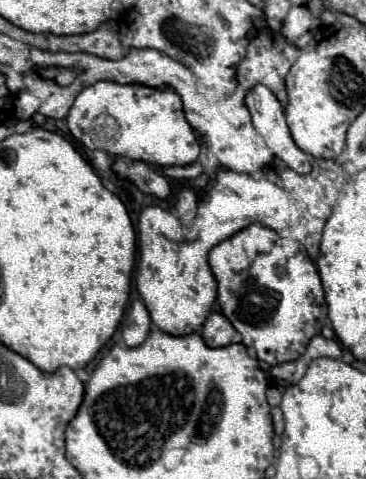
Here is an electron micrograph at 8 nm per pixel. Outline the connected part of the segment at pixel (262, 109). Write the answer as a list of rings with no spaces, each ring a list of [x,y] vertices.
[[[259,84],[247,92],[245,106],[251,112],[255,130],[263,136],[271,152],[291,170],[299,174],[311,172],[311,158],[301,148],[295,146],[289,128],[285,124],[283,106],[275,98],[275,94],[267,86]]]

